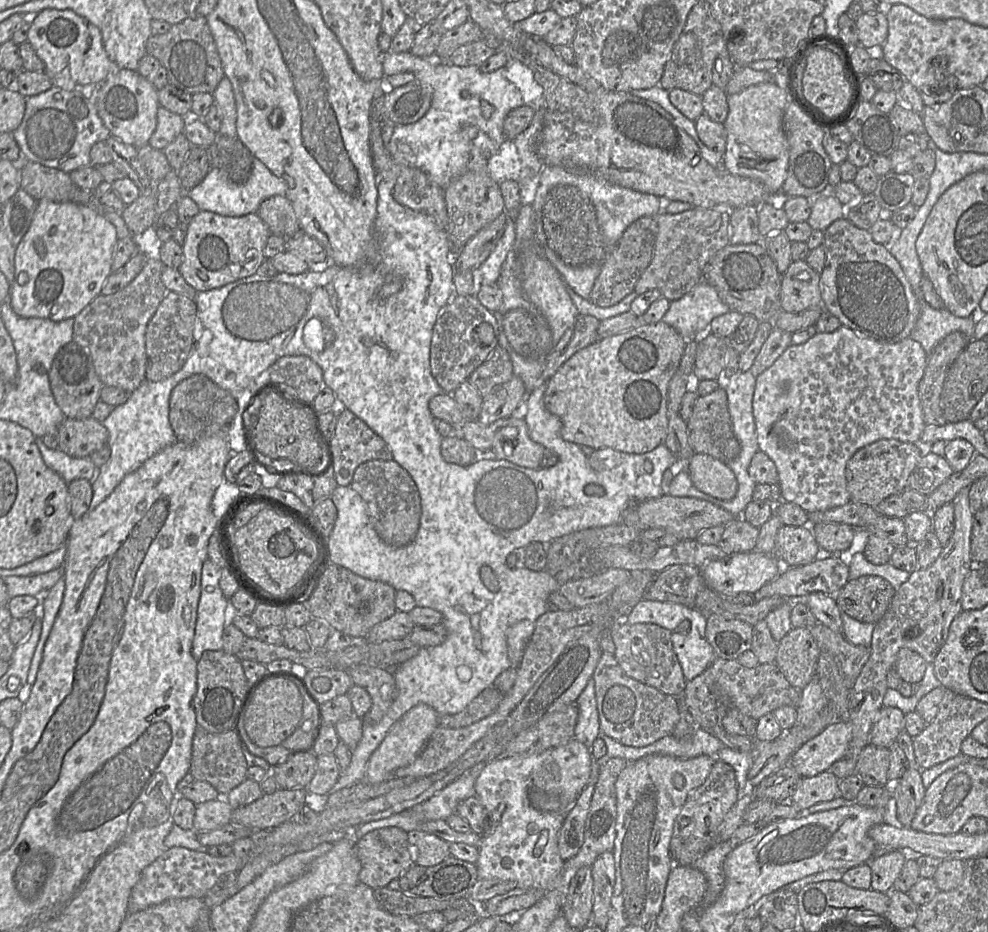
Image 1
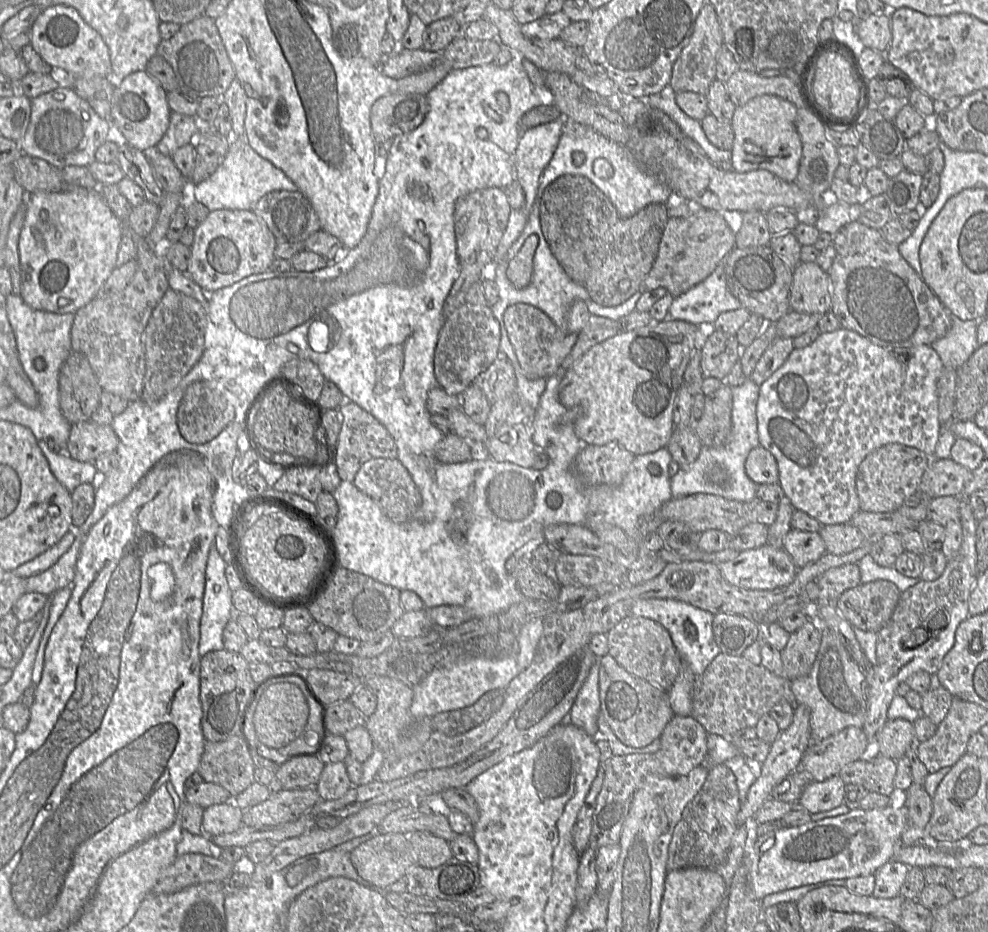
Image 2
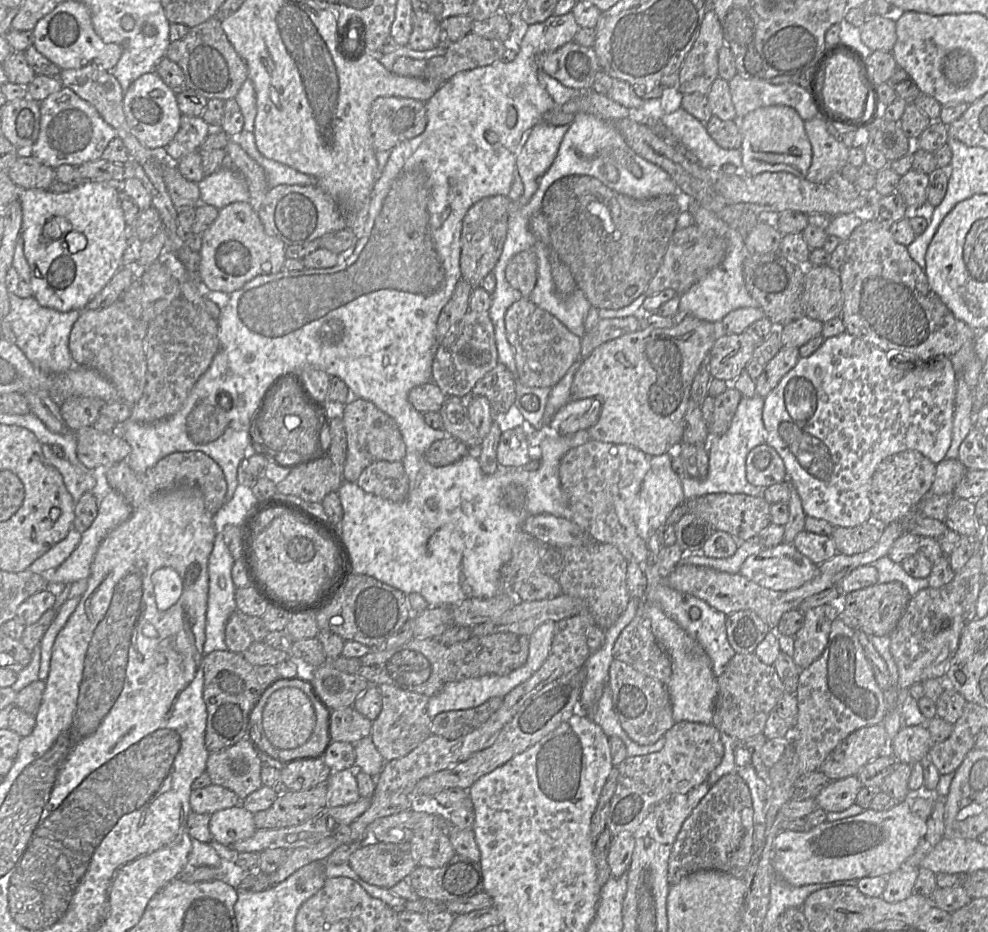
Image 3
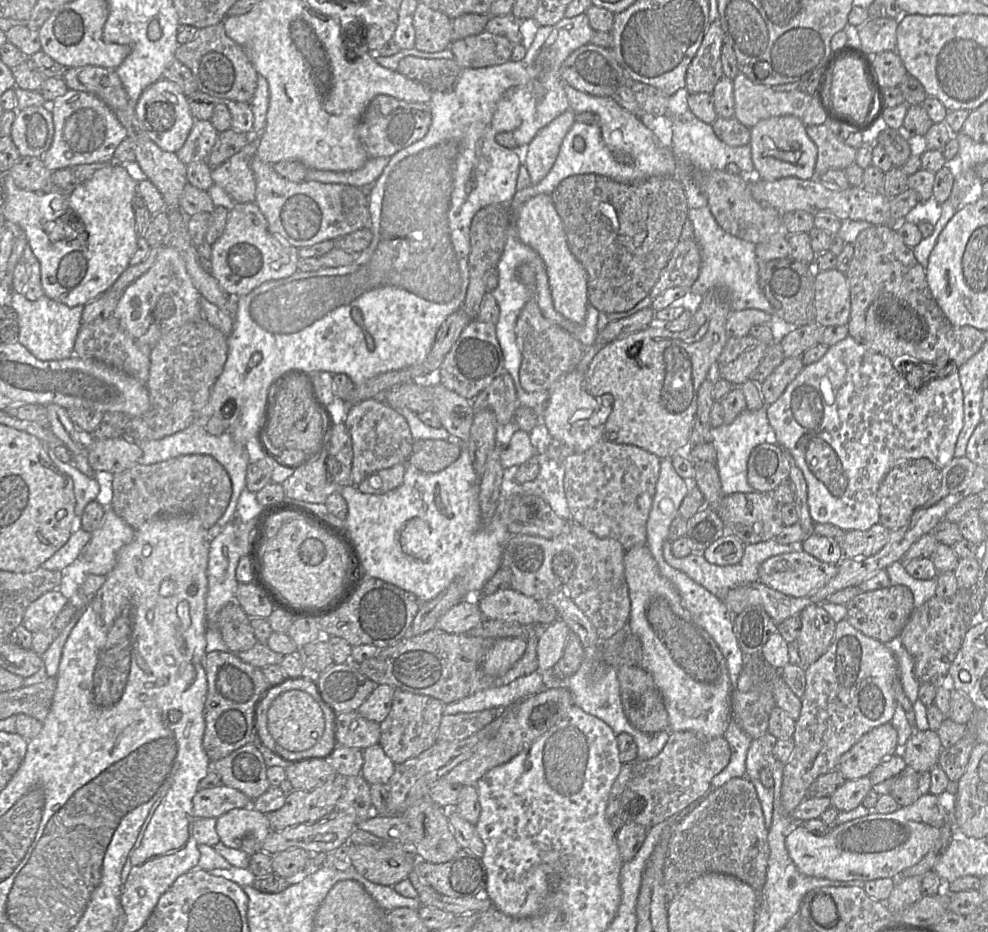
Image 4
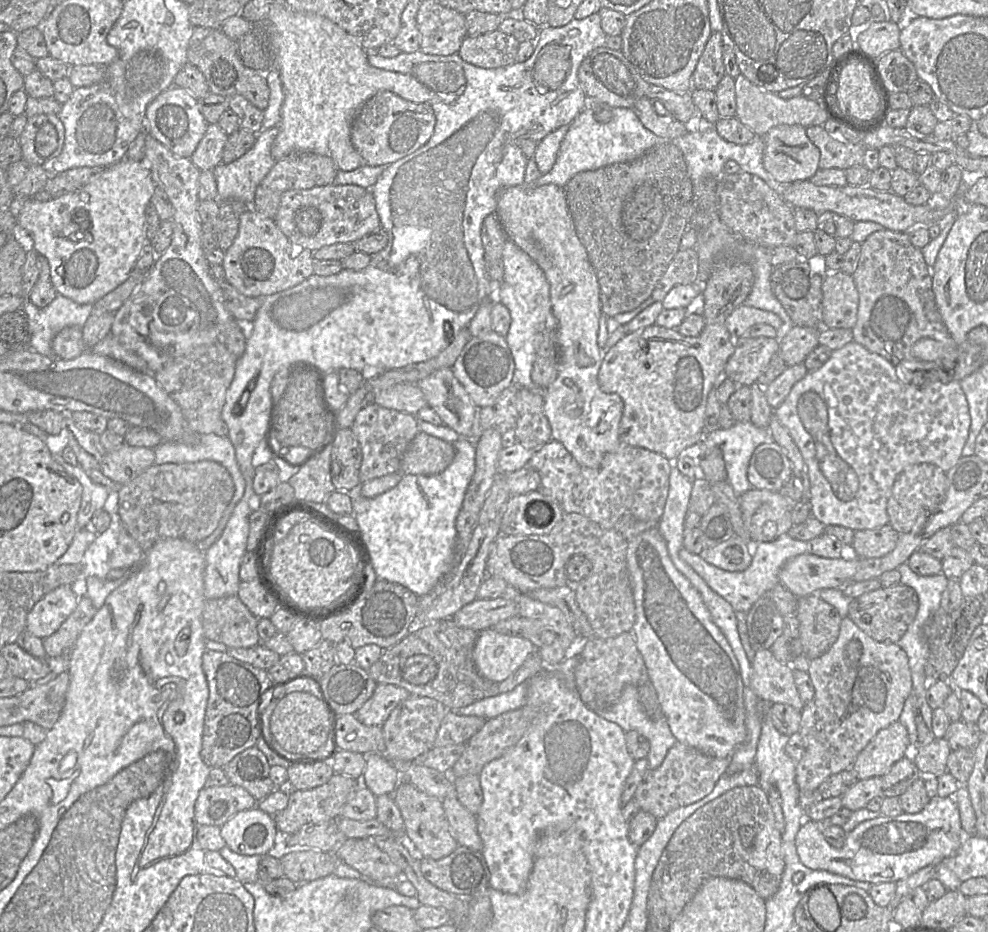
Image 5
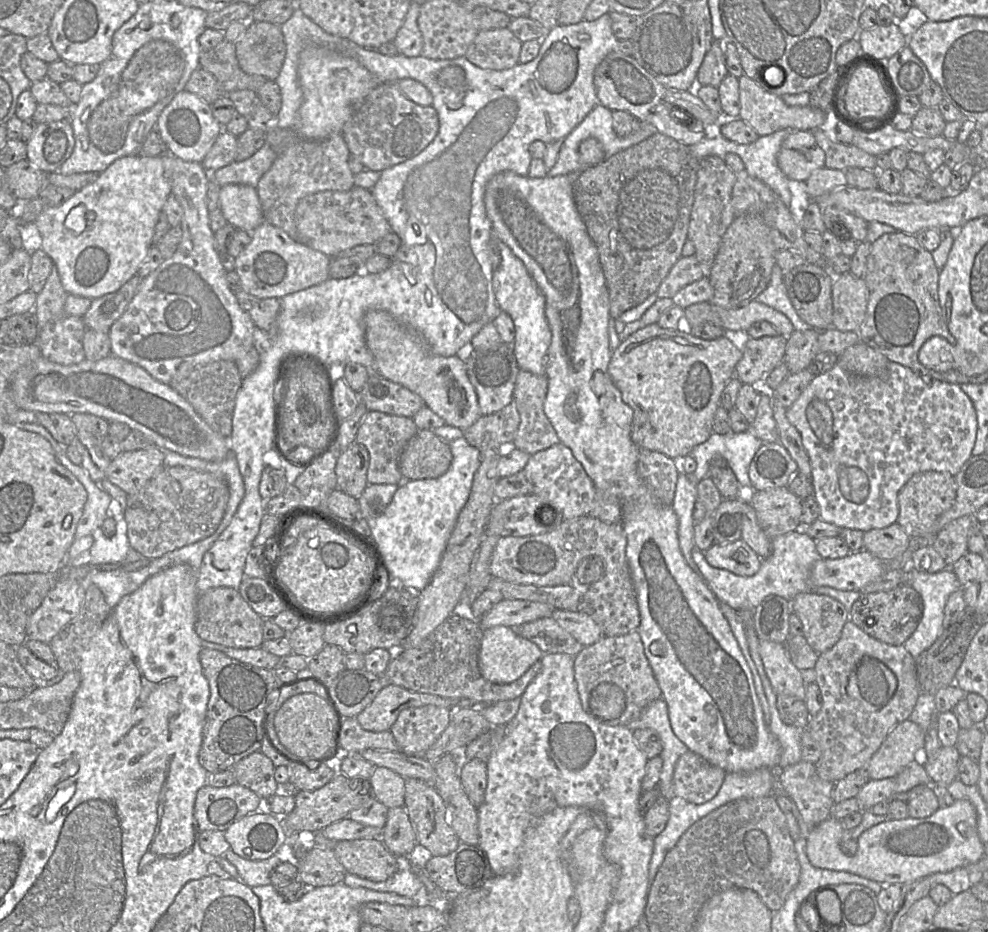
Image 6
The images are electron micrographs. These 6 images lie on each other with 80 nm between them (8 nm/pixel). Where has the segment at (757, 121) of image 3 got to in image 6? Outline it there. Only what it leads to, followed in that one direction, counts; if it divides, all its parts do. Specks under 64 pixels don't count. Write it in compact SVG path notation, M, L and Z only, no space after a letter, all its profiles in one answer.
M796 130L783 141L777 162L788 178L806 181L816 169L825 167L825 153L812 131Z

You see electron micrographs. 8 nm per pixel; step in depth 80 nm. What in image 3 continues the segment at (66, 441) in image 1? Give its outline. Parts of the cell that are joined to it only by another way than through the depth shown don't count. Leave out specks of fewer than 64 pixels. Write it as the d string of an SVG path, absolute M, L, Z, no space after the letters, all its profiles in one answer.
M93 426L74 432L78 459L88 469L109 467L114 463L126 461L132 451L130 444L118 432L103 433Z

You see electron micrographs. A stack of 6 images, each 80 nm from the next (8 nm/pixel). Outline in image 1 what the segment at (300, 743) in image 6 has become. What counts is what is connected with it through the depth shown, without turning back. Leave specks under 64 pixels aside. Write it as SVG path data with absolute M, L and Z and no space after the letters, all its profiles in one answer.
M285 677L270 678L251 694L242 713L244 729L250 740L260 747L279 745L289 737L302 718L302 694L296 683Z

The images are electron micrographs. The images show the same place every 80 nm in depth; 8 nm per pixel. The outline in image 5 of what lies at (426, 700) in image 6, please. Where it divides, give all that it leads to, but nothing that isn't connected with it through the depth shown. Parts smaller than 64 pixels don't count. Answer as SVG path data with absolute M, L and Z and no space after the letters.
M377 684L371 698L354 715L366 726L382 727L392 710L409 696L411 694L401 687Z

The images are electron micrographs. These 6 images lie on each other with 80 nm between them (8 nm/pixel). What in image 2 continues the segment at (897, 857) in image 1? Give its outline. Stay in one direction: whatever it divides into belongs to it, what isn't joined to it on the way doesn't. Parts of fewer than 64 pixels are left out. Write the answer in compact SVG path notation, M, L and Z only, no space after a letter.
M895 860L886 862L874 873L875 887L872 895L883 899L899 896L909 868L906 864Z

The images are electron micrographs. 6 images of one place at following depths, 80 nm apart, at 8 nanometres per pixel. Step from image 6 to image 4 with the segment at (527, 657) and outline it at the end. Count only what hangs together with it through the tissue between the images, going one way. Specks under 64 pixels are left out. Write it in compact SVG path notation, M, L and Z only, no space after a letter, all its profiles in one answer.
M498 638L487 649L482 668L490 676L501 676L524 654L527 640L522 638Z

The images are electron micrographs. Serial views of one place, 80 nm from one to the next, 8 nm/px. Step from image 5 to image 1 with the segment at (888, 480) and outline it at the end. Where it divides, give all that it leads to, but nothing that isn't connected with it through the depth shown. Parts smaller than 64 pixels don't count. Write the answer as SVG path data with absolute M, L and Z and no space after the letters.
M840 326L830 333L818 332L803 344L791 344L768 369L758 375L753 395L757 441L759 450L766 453L777 467L782 500L800 506L808 514L845 505L850 502L845 477L846 464L857 450L881 439L896 439L910 444L918 442L926 427L918 395L918 385L924 374L927 357L928 354L924 348L912 338L905 338L897 343L883 343L861 333L855 333L846 326Z

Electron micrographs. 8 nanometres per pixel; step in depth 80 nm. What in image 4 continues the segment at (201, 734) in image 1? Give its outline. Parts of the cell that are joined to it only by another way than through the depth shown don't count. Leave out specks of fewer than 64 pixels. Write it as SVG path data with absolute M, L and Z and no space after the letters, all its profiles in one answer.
M253 743L236 749L224 758L211 761L211 768L220 775L223 785L241 791L251 800L271 786L264 758Z

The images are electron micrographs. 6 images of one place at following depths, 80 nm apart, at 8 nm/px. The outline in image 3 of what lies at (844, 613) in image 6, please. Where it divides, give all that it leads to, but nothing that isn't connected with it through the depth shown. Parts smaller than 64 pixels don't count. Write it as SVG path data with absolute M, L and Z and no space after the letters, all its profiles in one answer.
M821 608L805 611L802 628L794 635L795 664L802 670L811 665L824 651L828 643L831 621L820 612Z

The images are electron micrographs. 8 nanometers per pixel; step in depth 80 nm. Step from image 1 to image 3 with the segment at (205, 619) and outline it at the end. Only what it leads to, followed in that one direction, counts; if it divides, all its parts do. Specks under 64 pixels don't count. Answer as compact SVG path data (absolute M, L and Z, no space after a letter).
M217 533L214 539L212 551L208 561L208 602L206 612L204 655L214 650L226 650L225 627L232 613L237 611L235 601L236 586L233 582L231 571L235 559L228 546L224 542L221 533Z

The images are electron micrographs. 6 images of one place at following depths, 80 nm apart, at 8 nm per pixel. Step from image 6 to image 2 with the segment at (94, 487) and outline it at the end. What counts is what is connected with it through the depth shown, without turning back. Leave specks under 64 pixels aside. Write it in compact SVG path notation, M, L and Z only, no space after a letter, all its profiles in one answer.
M45 440L37 443L57 480L71 493L80 484L91 484L98 471L93 463L73 459L70 455L53 453Z

